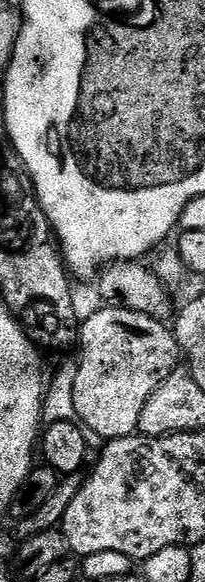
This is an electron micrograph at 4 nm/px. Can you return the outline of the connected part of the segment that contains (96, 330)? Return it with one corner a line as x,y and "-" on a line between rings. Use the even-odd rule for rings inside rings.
101,307
98,313
82,320
79,325
79,350
81,362
73,369
73,394
75,395
76,420
94,438
105,437
106,442
120,437
132,437
139,427
139,415
143,415
143,407
147,407
147,399
178,368
183,354
177,344
177,334
164,321
156,321
147,315
139,315
126,309

